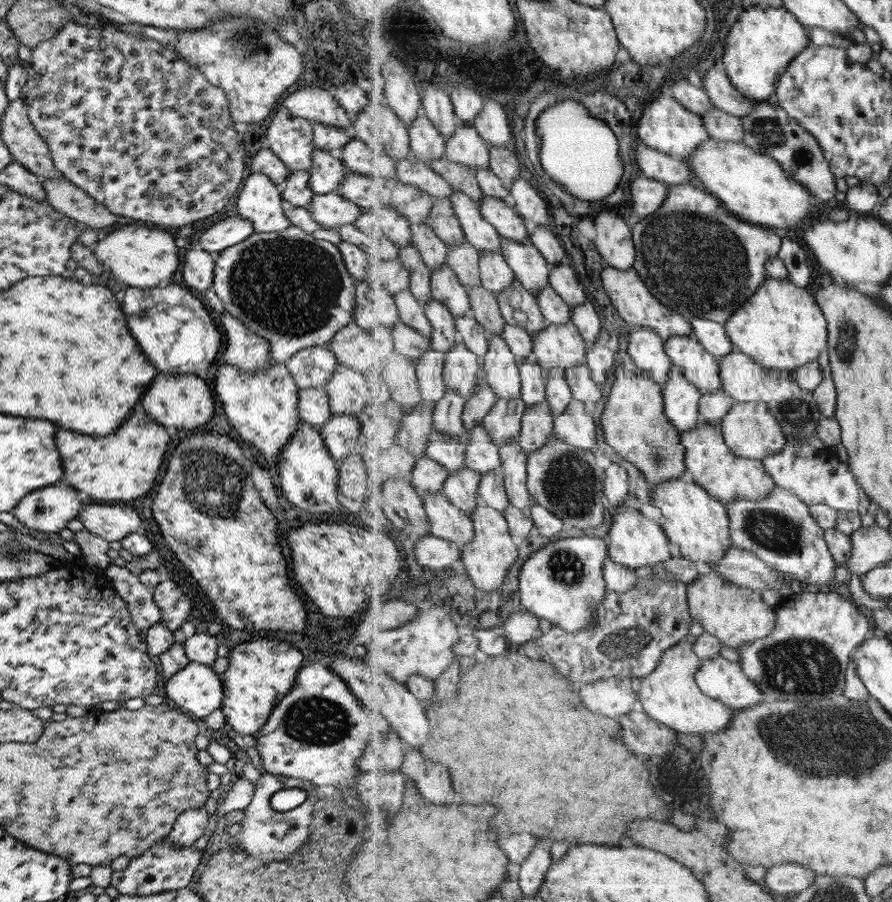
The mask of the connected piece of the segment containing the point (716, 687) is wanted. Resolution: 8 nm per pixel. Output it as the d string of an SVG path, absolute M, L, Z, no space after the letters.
M721 655L702 662L701 668L696 674L696 681L703 694L719 699L736 710L746 709L768 700L764 692L757 686L757 683L747 676L739 662L731 662L727 658L721 657Z

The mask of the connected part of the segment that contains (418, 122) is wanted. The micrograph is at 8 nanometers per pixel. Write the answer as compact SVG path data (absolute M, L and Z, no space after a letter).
M425 114L419 115L408 127L412 152L423 162L445 158L447 138Z

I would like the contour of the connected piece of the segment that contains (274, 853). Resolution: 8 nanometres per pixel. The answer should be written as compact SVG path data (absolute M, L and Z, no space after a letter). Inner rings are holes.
M263 773L255 784L253 784L253 796L250 803L242 810L243 819L241 820L241 830L239 840L237 840L237 848L241 848L244 854L249 852L249 856L253 858L261 858L261 860L279 860L291 852L297 852L297 848L305 842L307 834L309 834L309 822L313 818L313 806L316 799L313 799L314 786L307 781L301 781L295 778L275 777L275 774ZM300 789L309 794L309 799L305 799L299 806L295 806L291 810L285 812L275 812L269 808L269 797L279 790Z

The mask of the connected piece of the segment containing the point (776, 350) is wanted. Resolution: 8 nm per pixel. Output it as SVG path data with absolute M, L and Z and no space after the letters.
M767 276L763 286L743 303L724 325L735 350L770 369L795 373L799 367L815 363L823 350L828 351L828 321L814 294L789 280Z

